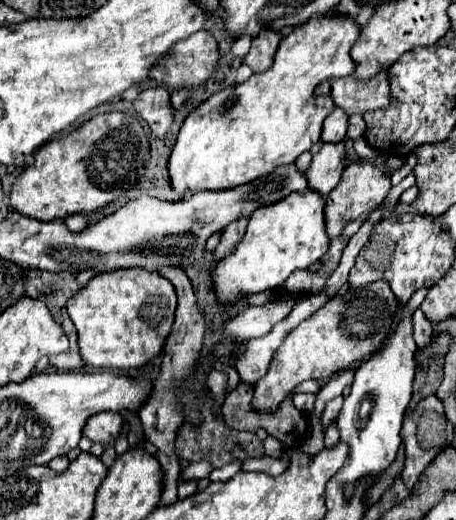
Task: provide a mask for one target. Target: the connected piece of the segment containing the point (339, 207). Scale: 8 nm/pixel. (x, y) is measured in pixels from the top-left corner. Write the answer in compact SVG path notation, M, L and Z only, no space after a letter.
M350 162L344 172L342 172L342 180L340 184L328 194L326 198L326 208L324 208L324 220L326 220L326 232L330 236L330 240L338 238L340 232L344 230L344 226L352 220L356 220L360 214L370 212L372 208L376 208L388 194L388 190L392 188L390 178L384 176L376 166L372 164L356 164Z

